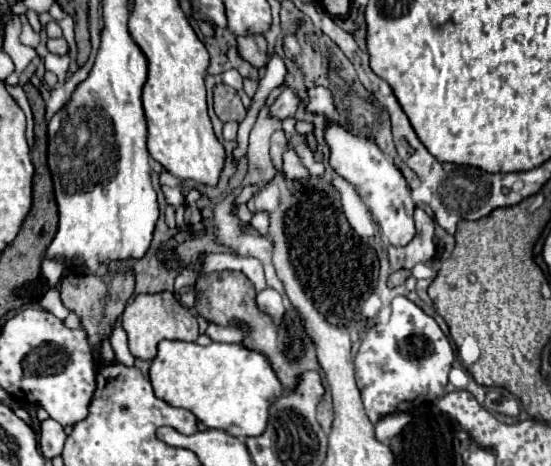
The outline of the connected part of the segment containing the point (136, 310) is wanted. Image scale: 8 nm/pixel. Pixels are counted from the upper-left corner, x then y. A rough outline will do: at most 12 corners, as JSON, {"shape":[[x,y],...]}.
{"shape":[[139,294],[121,316],[135,358],[161,340],[195,342],[197,319],[161,294]]}

